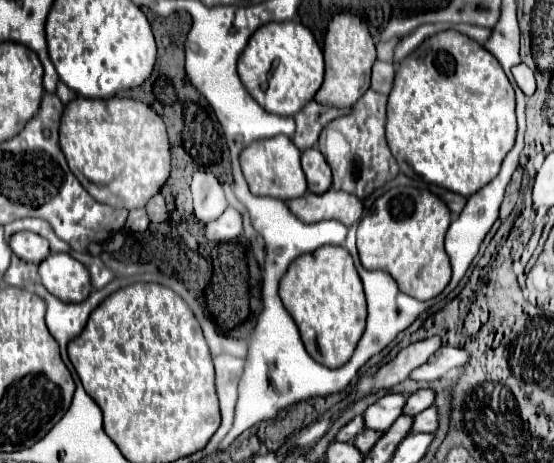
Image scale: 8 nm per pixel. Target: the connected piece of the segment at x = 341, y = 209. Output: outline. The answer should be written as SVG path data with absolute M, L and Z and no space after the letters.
M328 189L322 195L304 193L302 197L286 201L290 213L294 213L304 223L318 223L324 219L336 219L344 225L352 225L362 217L362 201L354 195L346 195L336 189Z

